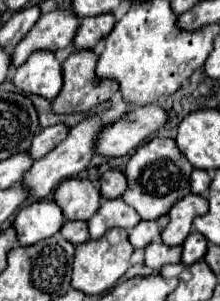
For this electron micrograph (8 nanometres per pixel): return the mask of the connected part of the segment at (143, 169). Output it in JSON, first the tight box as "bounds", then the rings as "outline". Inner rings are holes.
{"bounds":[123,138,193,220],"outline":[[[153,138],[141,144],[125,166],[127,190],[123,194],[123,200],[129,206],[133,206],[143,220],[155,220],[159,216],[165,216],[171,210],[171,206],[179,202],[179,198],[191,192],[189,188],[191,172],[193,172],[193,166],[187,162],[183,152],[177,148],[175,140]]]}

